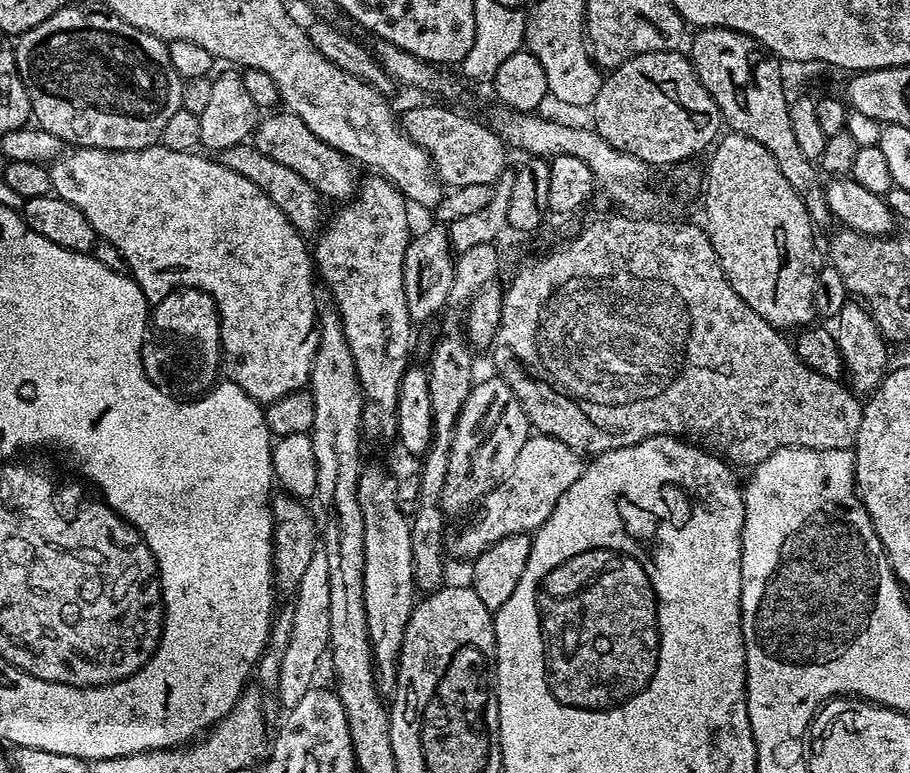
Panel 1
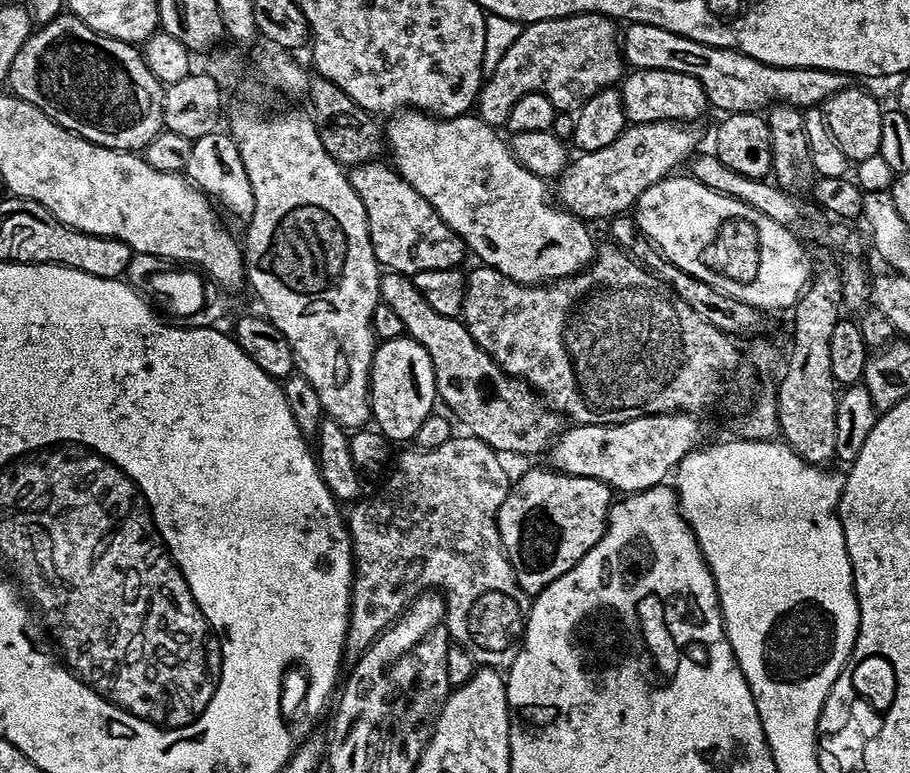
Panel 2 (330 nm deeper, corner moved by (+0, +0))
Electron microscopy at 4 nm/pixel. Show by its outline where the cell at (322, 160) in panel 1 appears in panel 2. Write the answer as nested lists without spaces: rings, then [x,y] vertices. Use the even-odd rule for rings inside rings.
[[[380,163],[353,164],[346,175],[358,198],[362,198],[368,215],[370,242],[381,269],[413,277],[422,270],[460,268],[466,257],[464,240],[442,222],[438,210],[414,186],[407,184],[395,168]]]

